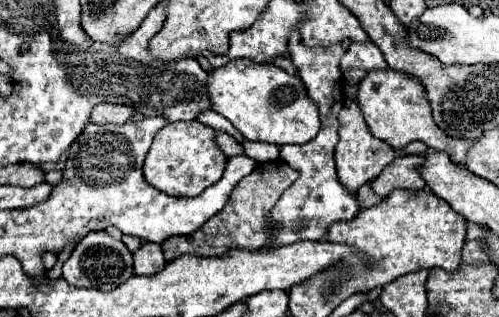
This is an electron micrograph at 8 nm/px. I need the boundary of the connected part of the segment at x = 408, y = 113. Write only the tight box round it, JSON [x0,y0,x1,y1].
[353,69,471,163]

